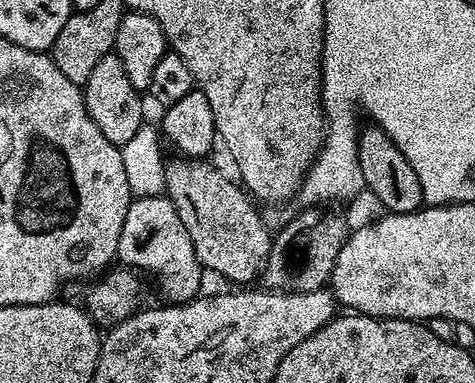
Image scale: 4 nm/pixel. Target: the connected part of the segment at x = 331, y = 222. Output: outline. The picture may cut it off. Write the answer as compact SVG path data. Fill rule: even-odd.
M310 206L302 211L306 212L292 217L279 232L273 233L270 253L260 277L261 283L266 283L263 285L267 289L280 292L311 292L329 285L330 275L346 241L348 228L342 225L338 216L330 216L326 224L318 224L317 207Z

